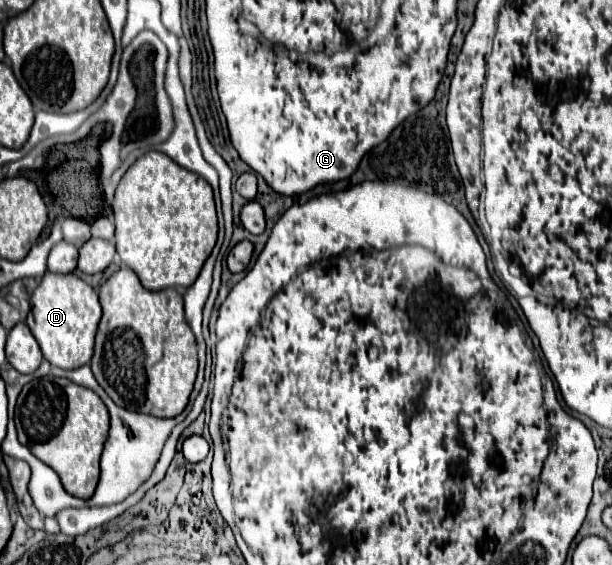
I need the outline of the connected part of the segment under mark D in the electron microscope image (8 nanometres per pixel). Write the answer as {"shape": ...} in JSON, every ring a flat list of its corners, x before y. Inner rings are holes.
{"shape":[[46,273,30,297,32,311,26,319,32,335,40,343,44,359,60,369,78,369,90,363,94,353,94,337,102,317,98,293,80,277,68,273]]}

